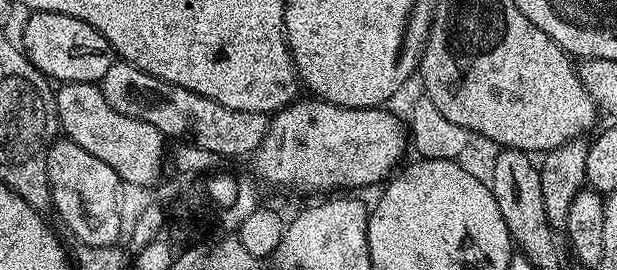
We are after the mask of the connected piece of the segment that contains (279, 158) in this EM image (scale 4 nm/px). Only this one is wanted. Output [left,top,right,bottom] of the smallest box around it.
[250,99,406,194]

